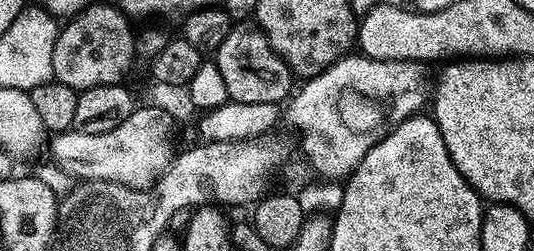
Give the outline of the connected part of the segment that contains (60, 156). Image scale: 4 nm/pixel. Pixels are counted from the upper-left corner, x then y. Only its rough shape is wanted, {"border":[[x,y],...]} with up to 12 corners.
{"border":[[136,107],[101,135],[56,133],[80,182],[147,190],[172,162],[171,117]]}

